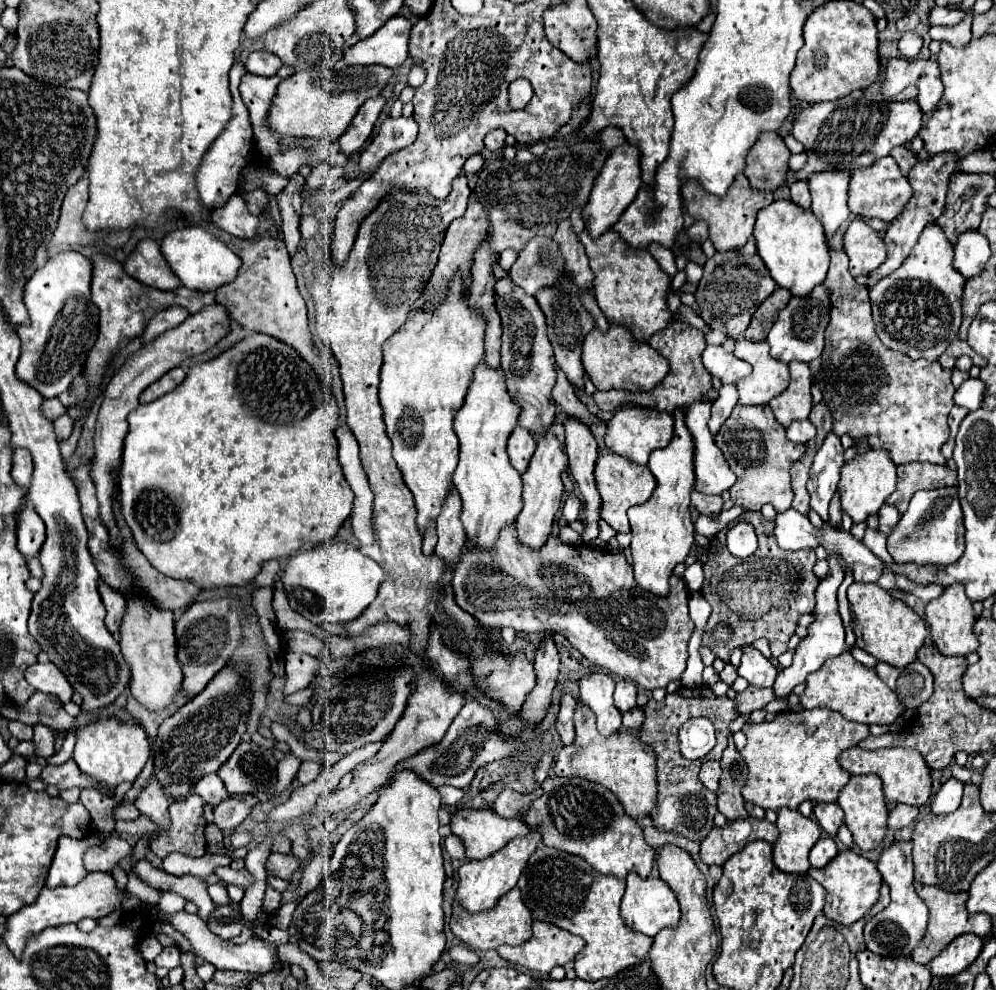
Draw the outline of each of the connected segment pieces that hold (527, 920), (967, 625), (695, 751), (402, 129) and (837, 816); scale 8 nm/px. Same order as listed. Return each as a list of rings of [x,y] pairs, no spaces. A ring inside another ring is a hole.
[[[518,887],[508,891],[508,895],[504,895],[504,899],[500,899],[500,903],[496,903],[496,907],[492,907],[492,911],[468,913],[458,903],[452,905],[450,929],[462,943],[466,943],[474,951],[496,949],[500,945],[520,945],[532,935],[530,925],[532,925],[532,915],[530,915],[528,907],[522,903],[522,895],[520,895]]]
[[[954,583],[944,589],[944,593],[938,599],[932,599],[926,605],[926,623],[932,633],[934,645],[940,649],[944,655],[968,655],[978,649],[978,639],[972,631],[974,625],[974,609],[972,601],[964,593],[964,585]]]
[[[694,718],[678,731],[678,751],[684,759],[704,759],[716,744],[715,729],[707,718]]]
[[[406,117],[386,119],[380,131],[376,133],[376,137],[372,139],[372,143],[362,153],[360,171],[374,173],[388,155],[408,147],[416,139],[416,135],[418,135],[418,125],[412,117],[410,119]]]
[[[816,803],[814,815],[816,815],[816,821],[820,823],[820,827],[822,827],[830,837],[836,837],[840,825],[844,823],[842,809],[840,809],[836,803]]]

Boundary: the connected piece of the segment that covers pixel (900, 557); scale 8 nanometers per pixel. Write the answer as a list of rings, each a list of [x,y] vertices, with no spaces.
[[[956,487],[916,491],[908,511],[900,517],[898,527],[888,535],[888,553],[896,563],[946,567],[958,561],[962,551],[964,551],[964,517]]]

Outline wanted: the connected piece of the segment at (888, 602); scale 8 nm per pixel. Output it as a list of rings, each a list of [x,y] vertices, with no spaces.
[[[852,583],[848,587],[848,601],[858,649],[870,653],[878,661],[890,663],[900,669],[916,661],[916,653],[924,645],[928,629],[926,623],[904,601],[892,597],[876,583]]]

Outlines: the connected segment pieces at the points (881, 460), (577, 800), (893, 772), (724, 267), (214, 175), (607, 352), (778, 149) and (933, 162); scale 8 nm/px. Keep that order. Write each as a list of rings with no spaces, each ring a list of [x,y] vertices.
[[[866,451],[864,455],[858,455],[842,465],[840,471],[840,505],[842,511],[850,515],[854,523],[866,521],[870,515],[878,513],[884,505],[886,497],[896,489],[896,465],[890,461],[886,451]]]
[[[548,777],[542,785],[542,795],[530,805],[524,815],[528,823],[542,831],[544,845],[584,857],[602,875],[612,873],[624,879],[630,871],[648,877],[654,865],[654,849],[642,837],[640,825],[624,813],[618,797],[602,785],[578,777]]]
[[[850,747],[840,753],[838,763],[850,773],[850,775],[866,775],[874,773],[882,779],[884,783],[884,797],[888,803],[906,803],[906,805],[926,805],[930,799],[930,789],[932,789],[932,779],[930,779],[930,769],[924,761],[924,757],[916,749],[860,749],[860,747]]]
[[[752,237],[744,247],[728,253],[716,253],[712,259],[706,261],[704,275],[698,283],[696,301],[700,305],[702,319],[706,323],[712,323],[712,319],[718,321],[728,329],[730,337],[736,339],[746,331],[754,311],[766,297],[774,293],[774,289],[776,289],[776,281],[768,275],[768,269],[764,267],[764,261],[760,259]]]
[[[236,63],[230,69],[230,93],[232,93],[232,101],[234,101],[232,103],[232,119],[228,121],[224,131],[218,135],[218,139],[212,143],[212,147],[204,153],[204,159],[200,161],[200,167],[196,169],[196,189],[198,189],[202,203],[208,209],[222,207],[222,203],[228,201],[238,191],[238,173],[252,159],[252,149],[254,149],[252,125],[248,119],[248,111],[244,107],[244,101],[240,99],[240,93],[238,93],[238,83],[240,83],[240,77],[244,75],[244,71],[246,69],[240,63]]]
[[[612,325],[606,333],[592,329],[584,339],[582,361],[588,377],[598,391],[608,389],[626,389],[626,391],[650,391],[668,375],[668,361],[660,357],[656,349],[648,343],[632,339],[632,333],[626,327]]]
[[[762,133],[746,159],[744,175],[752,189],[776,191],[788,173],[790,151],[778,133]]]
[[[952,151],[950,153],[938,153],[938,155],[932,155],[926,163],[916,163],[910,169],[908,181],[910,181],[912,191],[914,191],[912,201],[908,201],[908,207],[904,207],[904,211],[898,215],[898,219],[890,223],[890,229],[884,235],[884,243],[886,243],[886,249],[888,249],[888,259],[876,271],[870,273],[868,287],[872,287],[874,283],[878,283],[884,275],[890,275],[892,271],[896,271],[902,265],[902,261],[908,257],[908,253],[912,251],[912,247],[916,245],[918,235],[922,233],[922,229],[942,215],[950,177],[960,171],[958,169],[958,161],[960,161],[960,155],[952,155]]]

